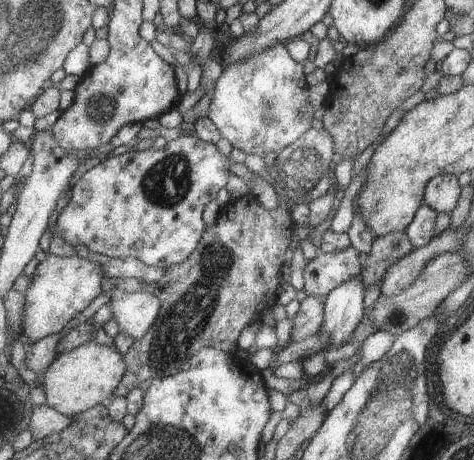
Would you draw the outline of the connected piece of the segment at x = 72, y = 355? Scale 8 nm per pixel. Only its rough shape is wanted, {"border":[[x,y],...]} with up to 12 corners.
{"border":[[83,344],[51,362],[45,404],[65,416],[106,404],[122,382],[115,346]]}

